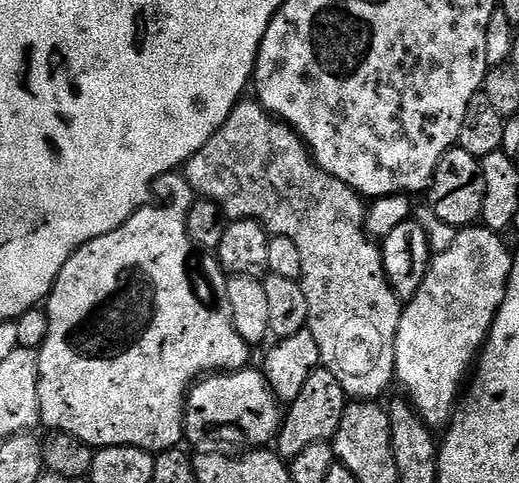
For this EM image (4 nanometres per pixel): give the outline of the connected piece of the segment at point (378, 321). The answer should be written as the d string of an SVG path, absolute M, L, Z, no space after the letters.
M242 100L231 116L191 156L183 167L194 195L219 204L226 219L249 218L273 236L287 236L299 244L303 260L301 287L307 296L308 330L319 344L321 366L343 384L346 395L353 400L377 400L395 382L395 336L403 309L385 272L385 255L367 229L367 202L361 195L323 172L313 161L308 146L287 123L264 110L256 100Z

